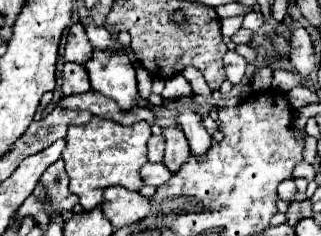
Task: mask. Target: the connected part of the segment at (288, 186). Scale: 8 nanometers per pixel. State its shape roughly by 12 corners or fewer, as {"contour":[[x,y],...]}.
{"contour":[[292,178],[278,186],[278,196],[284,202],[294,202],[298,194]]}

